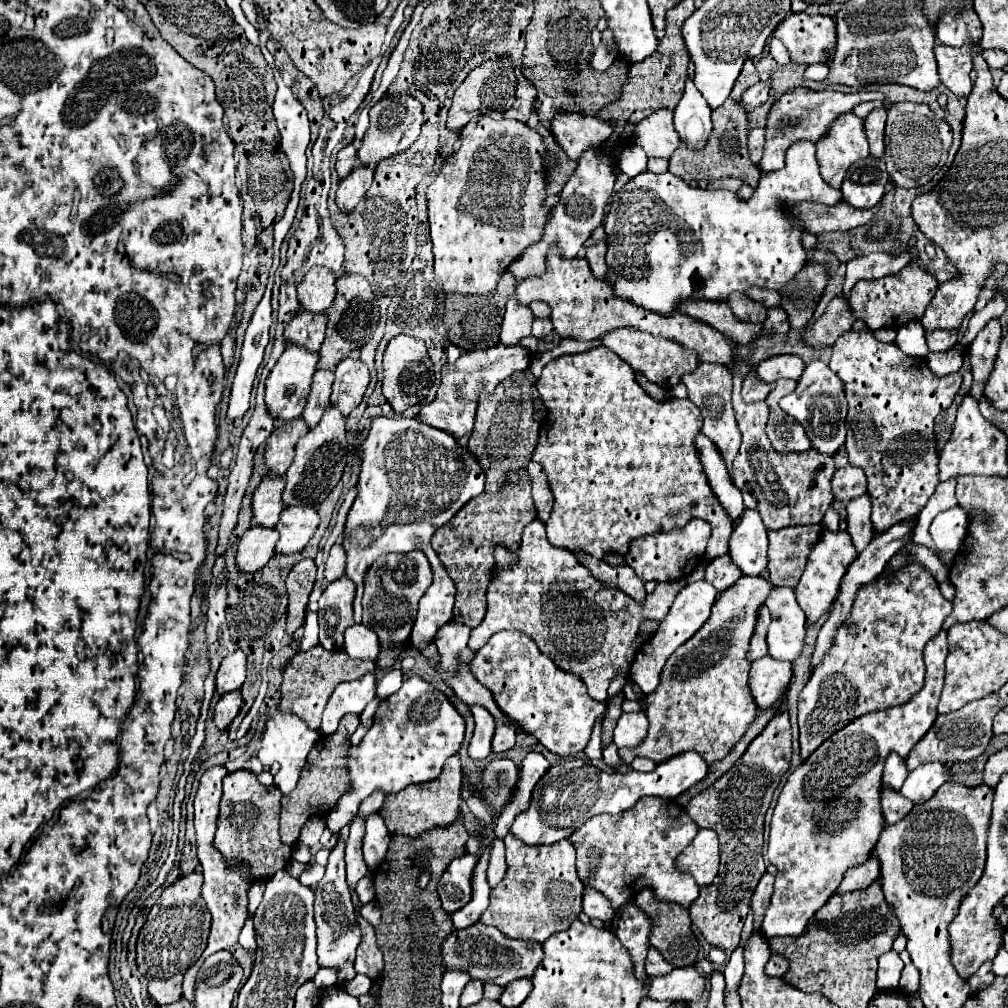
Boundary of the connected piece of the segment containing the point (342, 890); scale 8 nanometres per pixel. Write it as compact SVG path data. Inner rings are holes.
M339 838L339 844L331 850L329 862L327 862L327 872L323 880L315 888L315 926L317 926L317 956L319 956L319 966L321 968L339 968L339 986L347 984L349 980L355 978L355 950L361 942L361 930L355 924L355 912L353 912L353 902L351 894L345 882L345 840Z

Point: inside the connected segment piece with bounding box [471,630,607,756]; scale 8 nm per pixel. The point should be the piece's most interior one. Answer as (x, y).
(552, 705)

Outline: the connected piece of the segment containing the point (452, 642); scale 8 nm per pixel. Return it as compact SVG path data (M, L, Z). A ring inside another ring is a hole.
M451 620L437 632L435 646L437 646L439 654L443 654L443 666L447 666L447 670L455 670L451 666L451 658L455 652L459 652L463 646L467 646L469 632L471 632L471 628L463 626L459 620Z

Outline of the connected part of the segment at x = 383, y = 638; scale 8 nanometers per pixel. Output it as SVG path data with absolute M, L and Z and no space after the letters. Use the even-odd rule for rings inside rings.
M413 550L413 552L407 552L407 554L379 556L369 566L369 570L365 574L363 624L369 626L369 628L373 626L381 644L383 642L407 642L407 638L411 634L411 628L413 628L413 620L417 616L417 602L425 594L425 590L431 586L431 582L433 582L431 566L429 566L423 552ZM377 594L383 594L383 598L377 596ZM373 600L379 602L385 608L381 612L381 616L377 616L377 612L373 610Z

